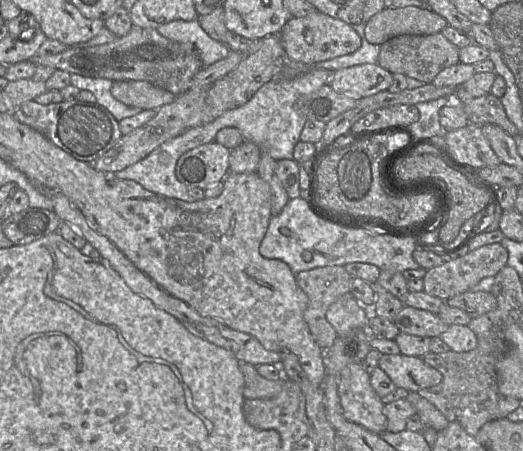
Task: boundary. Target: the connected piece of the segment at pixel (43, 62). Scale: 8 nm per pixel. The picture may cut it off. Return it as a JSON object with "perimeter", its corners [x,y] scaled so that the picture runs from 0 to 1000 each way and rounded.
{"perimeter":[[[254,58],[235,82],[216,93],[168,104],[130,106],[126,113],[94,124],[65,124],[59,135],[69,146],[94,146],[172,173],[212,180],[281,180],[342,213],[367,193],[367,175],[388,142],[365,100],[348,100],[310,80],[298,64]]]}

